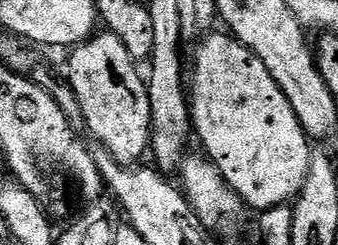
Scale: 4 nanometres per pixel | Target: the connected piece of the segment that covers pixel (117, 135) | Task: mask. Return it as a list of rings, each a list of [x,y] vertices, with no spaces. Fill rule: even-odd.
[[[108,30],[102,31],[92,38],[74,47],[69,56],[69,77],[67,83],[77,95],[77,101],[81,107],[81,118],[84,127],[89,127],[89,132],[98,140],[100,147],[110,152],[119,163],[133,166],[138,163],[141,155],[148,153],[151,148],[151,102],[149,101],[149,89],[146,81],[137,73],[138,65],[127,54],[127,46],[115,38],[115,34]]]

